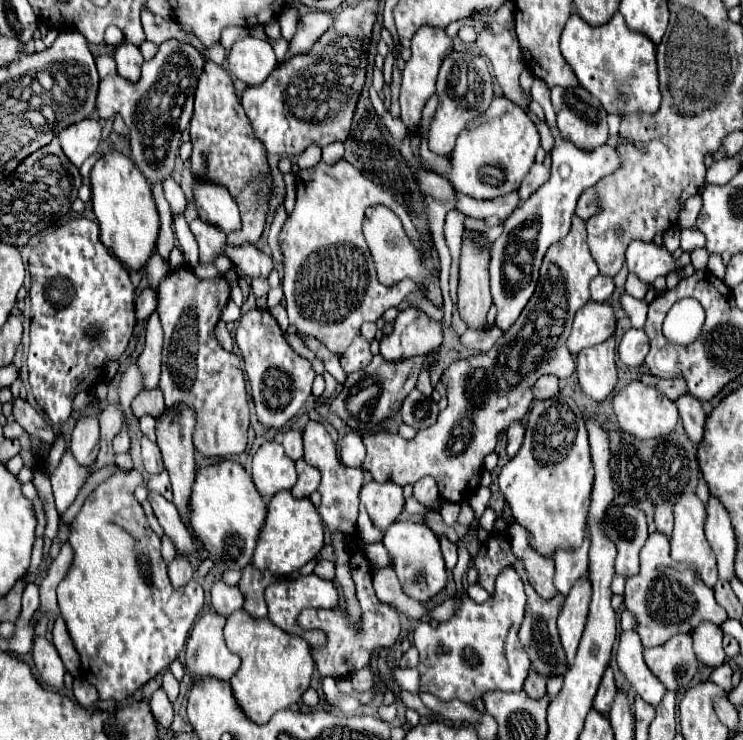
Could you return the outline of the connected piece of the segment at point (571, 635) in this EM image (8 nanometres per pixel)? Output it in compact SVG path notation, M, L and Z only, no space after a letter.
M589 571L573 585L573 589L567 595L567 601L563 605L563 611L559 615L557 627L559 627L559 637L563 643L563 649L567 653L567 661L573 663L577 655L577 647L581 641L581 635L587 625L589 617L589 599L593 595L591 581L589 581Z

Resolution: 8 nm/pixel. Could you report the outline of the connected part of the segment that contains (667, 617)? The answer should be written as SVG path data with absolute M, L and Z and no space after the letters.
M661 533L649 535L641 549L641 571L629 577L625 585L625 609L635 615L635 631L645 647L663 645L677 633L691 633L701 621L713 621L715 625L727 621L727 613L717 605L713 589L707 587L693 569L671 561L669 539Z

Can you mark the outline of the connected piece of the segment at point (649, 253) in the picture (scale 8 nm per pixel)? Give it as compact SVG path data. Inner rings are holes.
M633 241L627 249L627 271L637 275L643 283L653 283L659 275L685 265L683 261L673 261L671 253L663 245Z

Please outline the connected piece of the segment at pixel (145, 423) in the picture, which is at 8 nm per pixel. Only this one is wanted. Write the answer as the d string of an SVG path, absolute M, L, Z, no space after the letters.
M143 416L140 418L140 430L143 434L147 435L151 441L156 442L155 435L155 419L151 416Z

